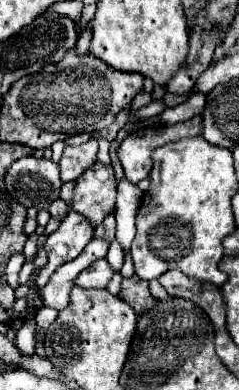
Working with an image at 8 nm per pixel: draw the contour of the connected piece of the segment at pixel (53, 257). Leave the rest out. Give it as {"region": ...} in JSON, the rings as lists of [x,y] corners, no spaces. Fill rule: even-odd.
{"region":[[[71,211],[63,219],[59,229],[53,235],[49,235],[49,239],[45,241],[49,263],[41,269],[41,275],[37,277],[39,291],[47,285],[53,271],[63,263],[73,261],[91,239],[93,239],[93,229],[89,227],[89,221],[85,221],[85,217],[81,217],[79,213]]]}

